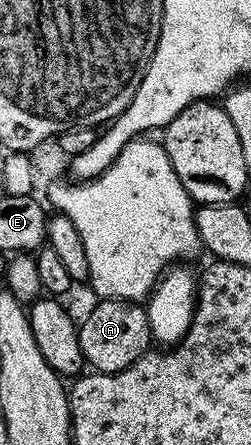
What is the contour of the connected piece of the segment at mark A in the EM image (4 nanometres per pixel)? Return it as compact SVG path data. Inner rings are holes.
M102 299L86 315L86 320L78 323L78 336L80 337L80 349L82 358L87 364L90 363L95 372L103 375L111 375L117 371L128 369L146 351L151 350L152 336L150 322L146 316L145 306L141 302L128 299Z

